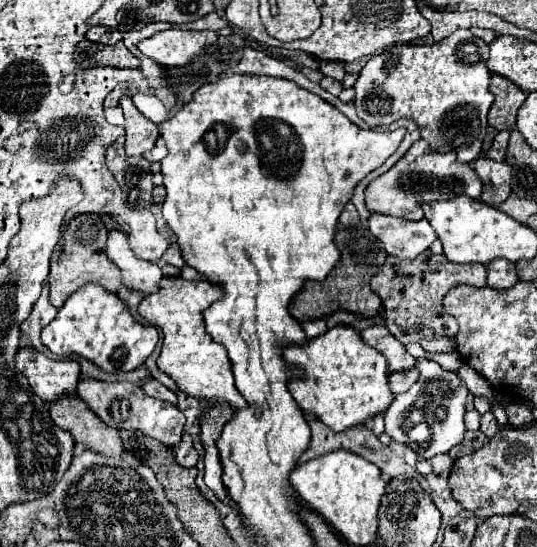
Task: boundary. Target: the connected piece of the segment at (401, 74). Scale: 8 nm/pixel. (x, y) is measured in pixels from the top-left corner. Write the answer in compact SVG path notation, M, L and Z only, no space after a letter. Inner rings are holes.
M458 29L442 43L434 45L392 45L386 51L374 55L360 71L354 85L356 113L370 127L390 125L402 117L408 117L418 125L422 139L428 141L436 153L454 151L462 163L470 163L482 153L482 143L488 127L488 109L494 101L492 93L488 91L490 71L486 67L486 59L488 45L474 37L468 29Z

